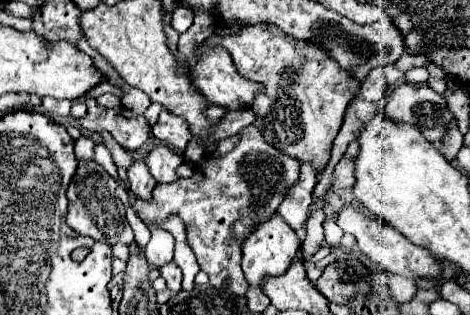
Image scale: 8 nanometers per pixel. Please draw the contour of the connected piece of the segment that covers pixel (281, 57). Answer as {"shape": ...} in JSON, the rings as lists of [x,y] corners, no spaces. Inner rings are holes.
{"shape":[[[269,24],[245,26],[229,36],[213,34],[207,42],[219,42],[219,46],[231,54],[243,78],[265,84],[265,92],[259,94],[253,104],[257,114],[255,126],[263,138],[281,152],[301,162],[313,162],[317,170],[323,170],[331,144],[341,128],[343,112],[359,92],[359,82],[355,82],[347,70],[341,70],[333,58],[327,58],[319,46],[299,42]],[[291,100],[295,108],[291,108]]]}

